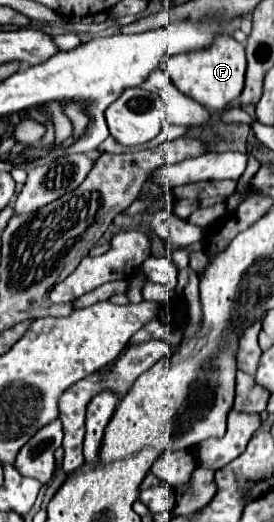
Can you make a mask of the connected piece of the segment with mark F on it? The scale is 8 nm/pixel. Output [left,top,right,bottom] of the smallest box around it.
[163,37,245,111]

